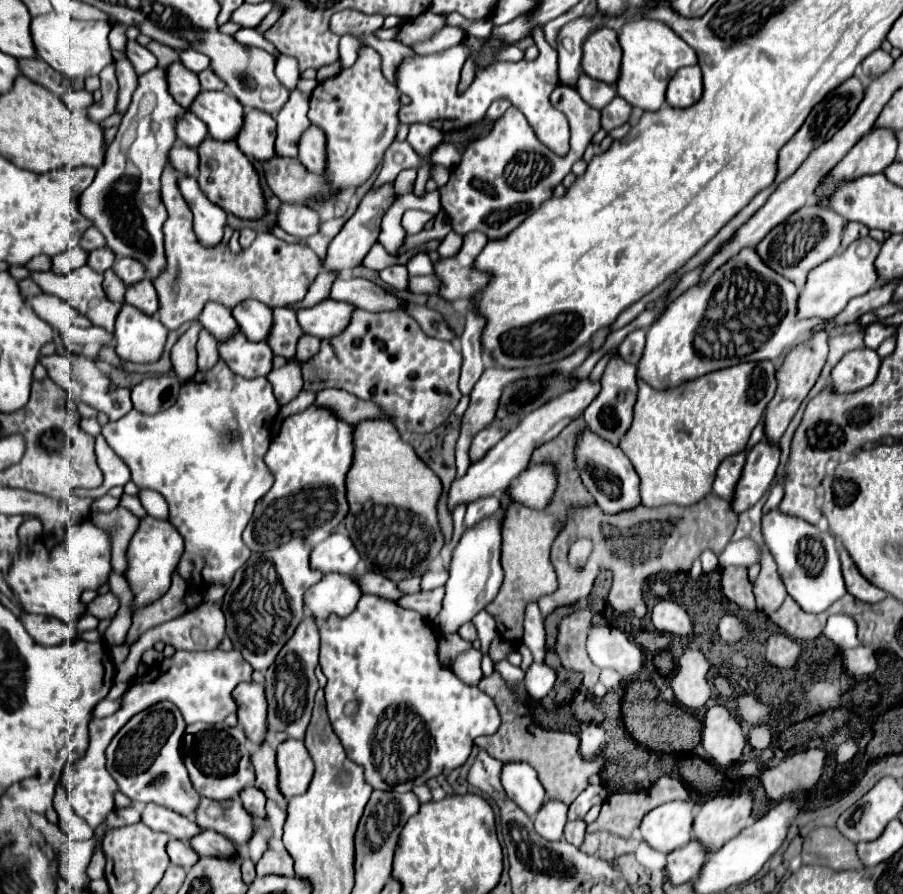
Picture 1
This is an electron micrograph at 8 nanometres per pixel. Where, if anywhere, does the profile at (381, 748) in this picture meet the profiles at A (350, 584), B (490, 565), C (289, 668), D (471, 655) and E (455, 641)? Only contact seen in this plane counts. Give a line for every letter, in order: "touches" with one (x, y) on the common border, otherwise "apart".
A: touches (343, 615)
B: touches (435, 627)
C: touches (319, 644)
D: touches (462, 680)
E: touches (439, 654)

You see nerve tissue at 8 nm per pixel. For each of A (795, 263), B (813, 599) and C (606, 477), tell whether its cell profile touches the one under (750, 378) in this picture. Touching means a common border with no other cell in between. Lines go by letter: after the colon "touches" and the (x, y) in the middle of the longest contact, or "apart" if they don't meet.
A: apart
B: apart
C: touches (635, 470)

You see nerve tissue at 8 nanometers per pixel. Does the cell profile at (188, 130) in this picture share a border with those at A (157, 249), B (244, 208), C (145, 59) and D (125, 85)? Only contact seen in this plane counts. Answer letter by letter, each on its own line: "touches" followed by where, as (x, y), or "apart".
A: touches (176, 126)
B: touches (202, 142)
C: apart
D: apart

